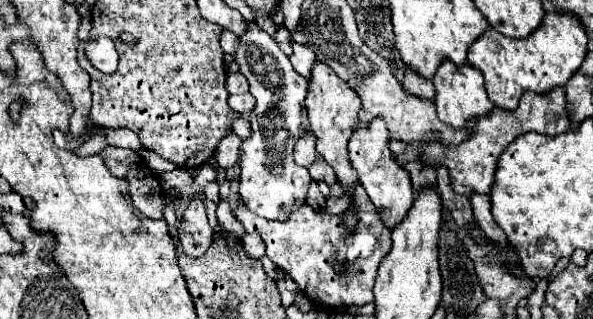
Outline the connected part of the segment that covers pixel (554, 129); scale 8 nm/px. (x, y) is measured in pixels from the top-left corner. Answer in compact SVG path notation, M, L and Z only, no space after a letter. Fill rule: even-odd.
M555 87L547 93L525 91L517 109L507 111L507 109L495 107L487 115L479 117L475 125L475 135L463 141L461 145L443 145L439 141L427 143L423 147L423 161L427 161L427 165L433 165L433 163L445 165L449 169L451 185L455 193L469 195L469 189L477 193L489 193L493 187L495 171L497 171L497 159L501 157L501 153L511 141L515 141L519 135L529 133L529 131L537 131L545 135L559 135L559 133L569 131L571 125L573 123L567 111L567 99L565 99L563 87ZM463 185L467 185L469 189L463 189Z

